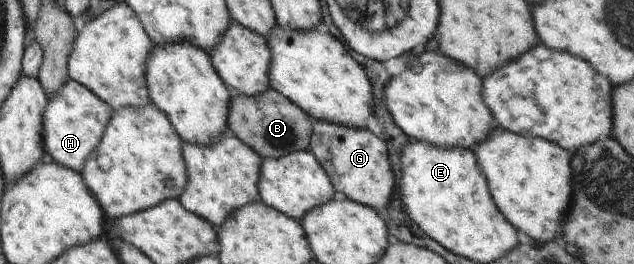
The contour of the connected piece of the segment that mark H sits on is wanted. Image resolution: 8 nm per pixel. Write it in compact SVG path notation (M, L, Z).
M73 79L64 83L56 95L47 98L47 108L43 113L44 150L60 165L81 173L91 151L100 143L113 110L106 102Z

